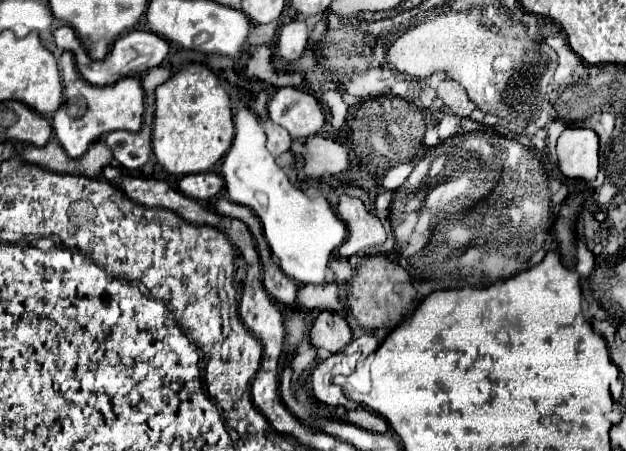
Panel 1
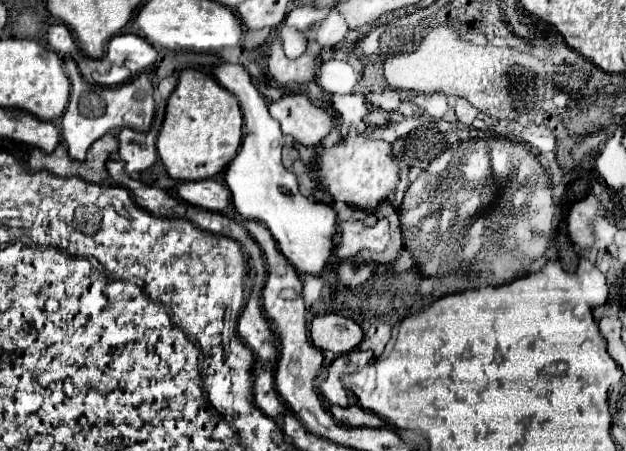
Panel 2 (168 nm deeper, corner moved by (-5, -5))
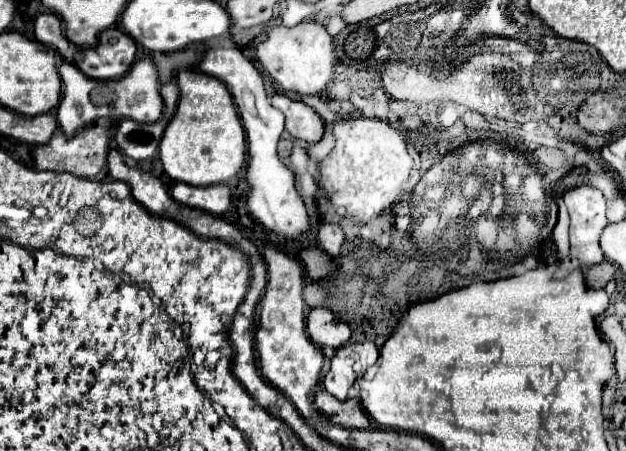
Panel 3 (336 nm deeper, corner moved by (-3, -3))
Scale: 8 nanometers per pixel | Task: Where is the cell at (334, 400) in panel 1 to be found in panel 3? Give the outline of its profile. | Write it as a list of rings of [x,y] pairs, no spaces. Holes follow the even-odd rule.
[[[347,343],[337,349],[335,357],[331,359],[331,369],[323,379],[323,387],[335,395],[337,399],[345,401],[353,383],[367,371],[367,367],[375,365],[377,361],[377,347],[367,343]]]

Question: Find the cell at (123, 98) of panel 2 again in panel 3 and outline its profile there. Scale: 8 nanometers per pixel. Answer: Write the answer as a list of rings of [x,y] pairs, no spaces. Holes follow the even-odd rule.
[[[151,57],[135,61],[135,65],[121,77],[111,81],[95,81],[83,75],[73,63],[59,67],[63,81],[63,97],[57,107],[57,123],[67,137],[73,137],[77,129],[93,123],[97,117],[133,119],[139,123],[155,123],[163,111],[163,99],[159,95],[159,73]]]

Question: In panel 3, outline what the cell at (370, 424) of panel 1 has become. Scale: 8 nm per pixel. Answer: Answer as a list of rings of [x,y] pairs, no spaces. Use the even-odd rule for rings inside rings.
[[[319,389],[315,393],[315,405],[325,417],[329,417],[335,425],[341,425],[345,429],[369,429],[371,427],[371,419],[367,411],[363,409],[359,397],[339,401],[331,397],[331,393]]]

